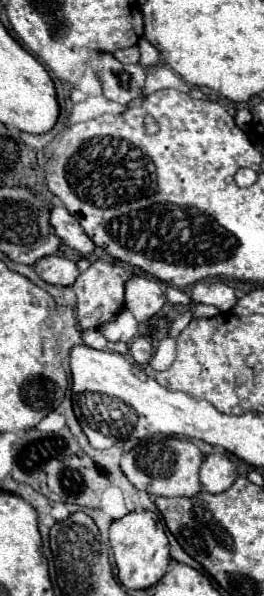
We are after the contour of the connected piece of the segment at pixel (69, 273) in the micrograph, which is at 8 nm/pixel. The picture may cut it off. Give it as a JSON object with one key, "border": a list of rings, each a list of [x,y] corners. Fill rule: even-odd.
{"border":[[[60,255],[42,257],[34,265],[34,269],[36,269],[36,273],[40,275],[42,281],[46,281],[50,285],[58,285],[58,287],[72,285],[76,281],[76,277],[80,275],[76,263],[66,259],[66,257],[60,257]]]}

